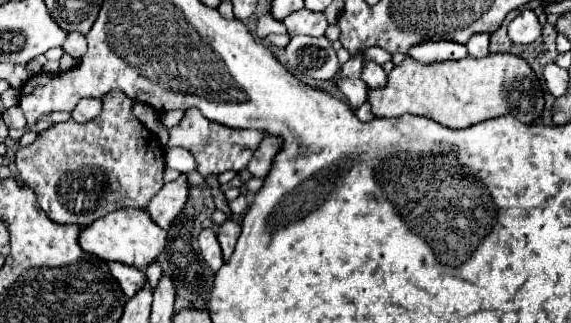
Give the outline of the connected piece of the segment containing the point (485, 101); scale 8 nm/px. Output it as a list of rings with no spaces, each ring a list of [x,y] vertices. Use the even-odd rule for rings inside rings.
[[[487,55],[483,59],[465,57],[459,61],[419,63],[405,57],[387,75],[383,89],[369,89],[367,103],[375,117],[401,117],[403,113],[429,117],[451,129],[465,129],[485,119],[513,115],[523,123],[533,123],[543,111],[543,89],[533,69],[515,55]]]

